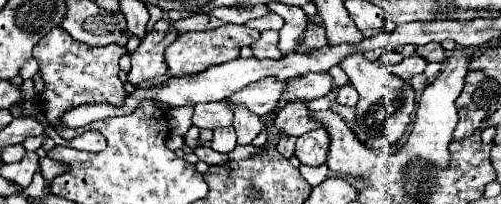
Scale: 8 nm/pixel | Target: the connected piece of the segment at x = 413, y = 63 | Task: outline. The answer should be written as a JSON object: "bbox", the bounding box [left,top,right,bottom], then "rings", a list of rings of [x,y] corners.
{"bbox":[391,55,427,81],"rings":[[[411,55],[411,57],[403,59],[399,65],[395,65],[395,67],[391,69],[391,73],[393,73],[393,75],[397,75],[397,77],[401,77],[403,81],[409,81],[413,75],[423,73],[423,71],[425,71],[425,67],[427,67],[427,63],[425,63],[421,57]]]}

